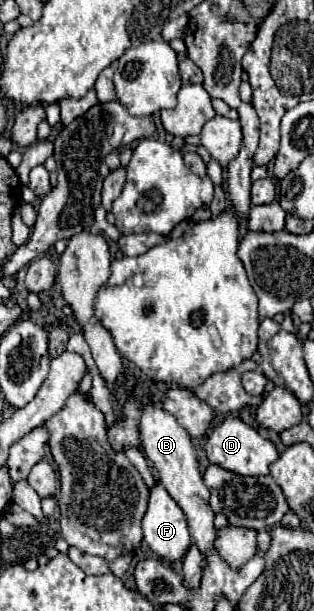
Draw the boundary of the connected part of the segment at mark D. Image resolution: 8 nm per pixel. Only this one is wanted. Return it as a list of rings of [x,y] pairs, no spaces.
[[[227,418],[219,426],[215,426],[207,436],[205,452],[211,464],[219,464],[241,476],[265,476],[269,474],[269,464],[279,458],[279,452],[275,450],[273,442],[263,440],[257,430],[253,430],[239,418]]]

